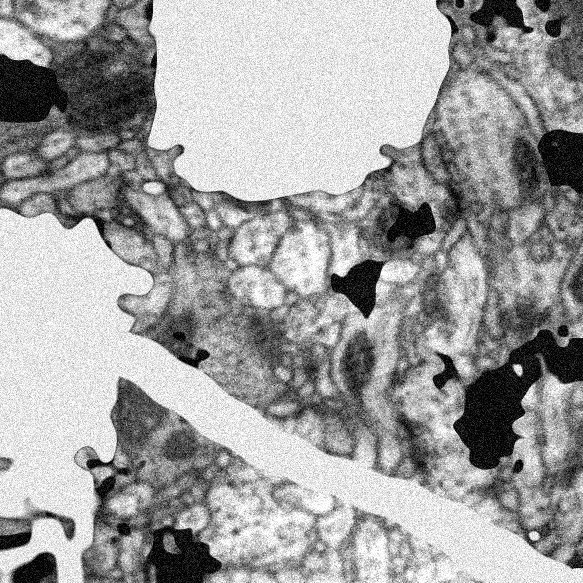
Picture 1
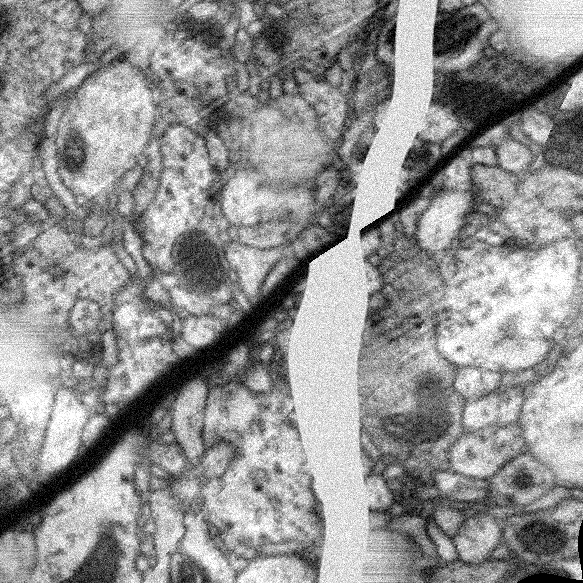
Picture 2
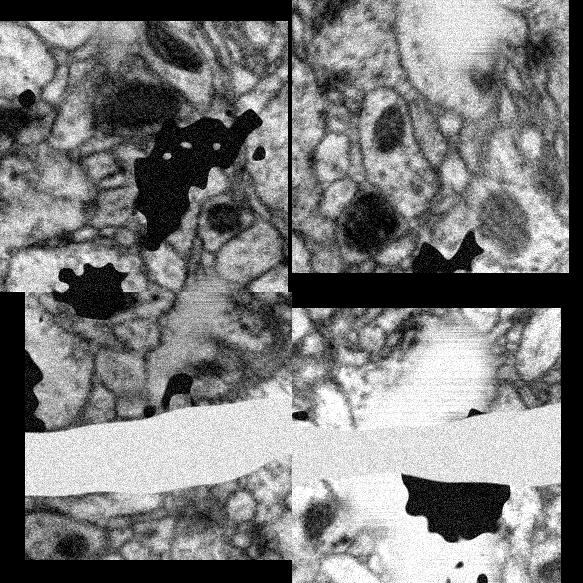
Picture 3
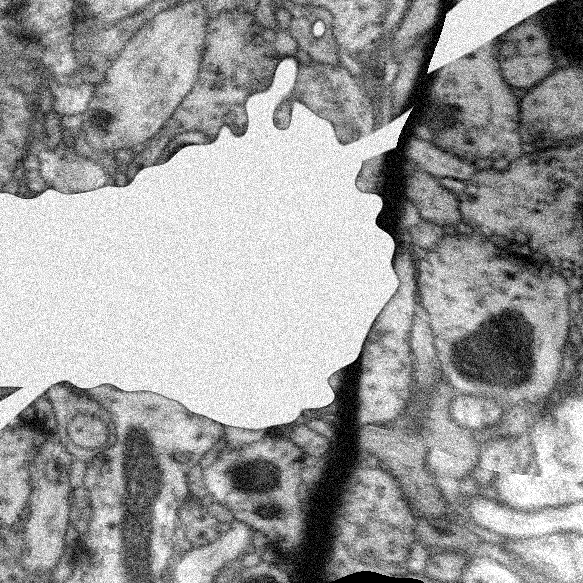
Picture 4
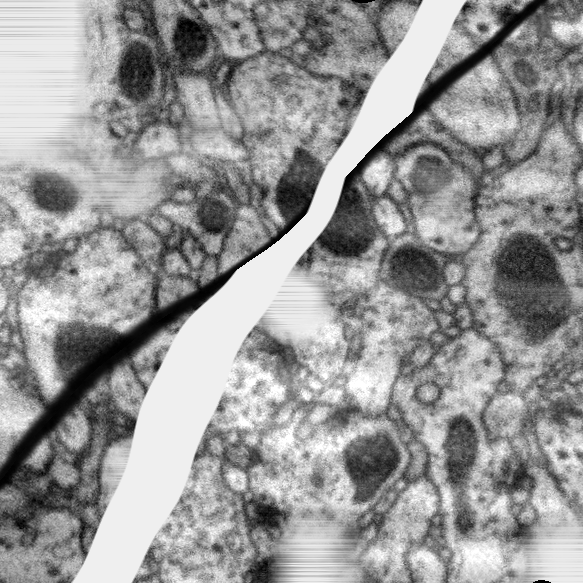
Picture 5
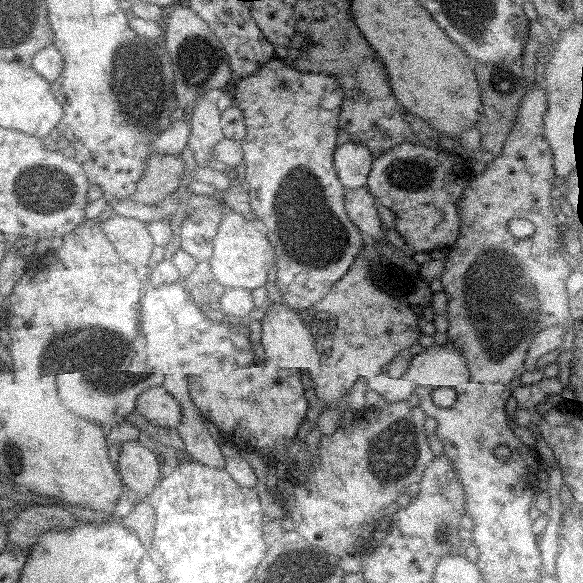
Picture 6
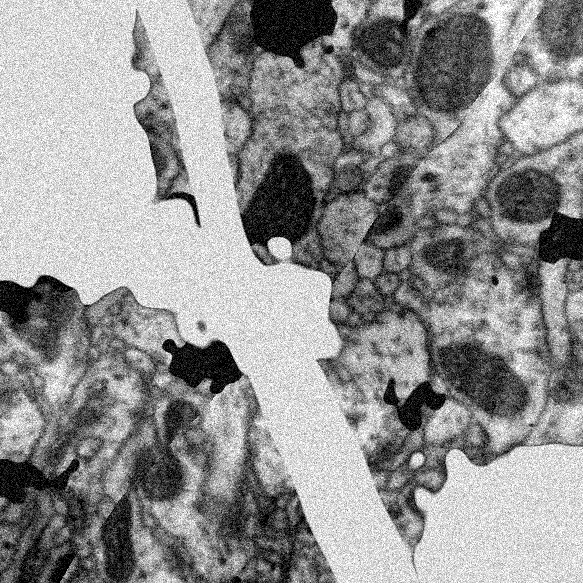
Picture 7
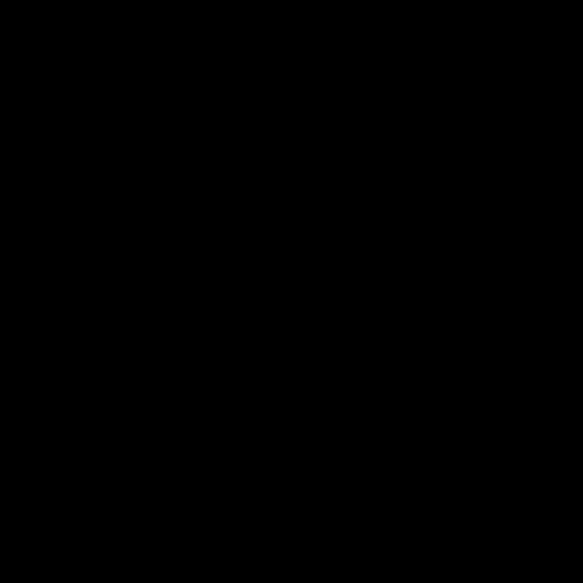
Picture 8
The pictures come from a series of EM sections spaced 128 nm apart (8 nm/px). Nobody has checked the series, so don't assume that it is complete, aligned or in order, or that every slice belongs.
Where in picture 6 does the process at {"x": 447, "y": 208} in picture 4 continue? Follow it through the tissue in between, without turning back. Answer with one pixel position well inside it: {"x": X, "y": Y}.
{"x": 163, "y": 172}

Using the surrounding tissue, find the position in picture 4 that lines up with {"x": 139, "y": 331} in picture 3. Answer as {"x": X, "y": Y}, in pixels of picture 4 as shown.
{"x": 479, "y": 399}

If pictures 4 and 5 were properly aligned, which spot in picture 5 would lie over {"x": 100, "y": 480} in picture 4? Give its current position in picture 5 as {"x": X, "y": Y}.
{"x": 496, "y": 464}

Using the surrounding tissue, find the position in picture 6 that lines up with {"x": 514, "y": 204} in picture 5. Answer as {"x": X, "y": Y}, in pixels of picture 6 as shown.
{"x": 485, "y": 204}

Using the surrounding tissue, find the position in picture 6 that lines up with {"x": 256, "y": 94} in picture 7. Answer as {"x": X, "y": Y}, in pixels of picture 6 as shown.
{"x": 338, "y": 119}

